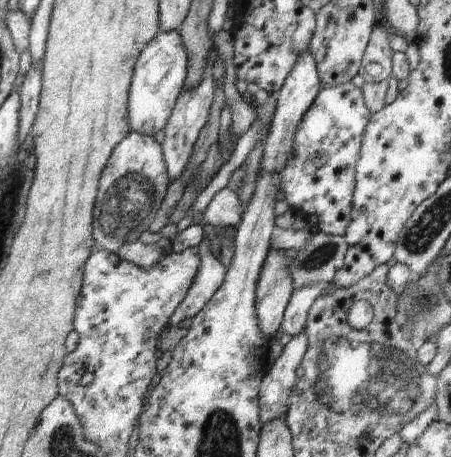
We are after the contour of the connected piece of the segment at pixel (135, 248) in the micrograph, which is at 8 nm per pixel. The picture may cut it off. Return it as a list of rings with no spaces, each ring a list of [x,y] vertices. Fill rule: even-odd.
[[[160,238],[154,245],[136,241],[119,247],[117,254],[122,260],[129,261],[145,272],[154,269],[157,264],[170,254],[170,241]]]

